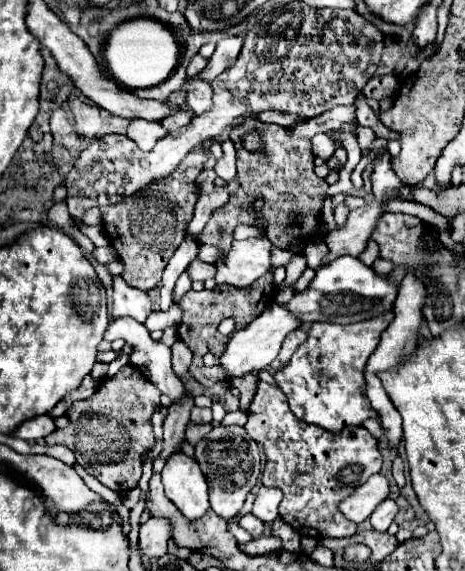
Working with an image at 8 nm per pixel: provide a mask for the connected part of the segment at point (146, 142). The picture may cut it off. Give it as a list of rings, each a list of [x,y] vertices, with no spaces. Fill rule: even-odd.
[[[132,121],[128,127],[128,137],[138,143],[142,151],[150,151],[168,131],[162,127],[162,123],[152,123],[152,121]]]

